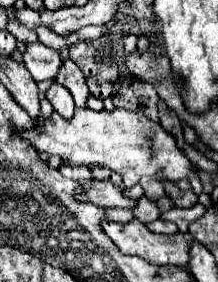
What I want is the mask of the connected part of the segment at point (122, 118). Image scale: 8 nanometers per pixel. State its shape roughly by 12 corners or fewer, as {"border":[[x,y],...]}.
{"border":[[123,108],[57,112],[21,130],[47,156],[105,166],[125,188],[197,170],[175,138]]}

